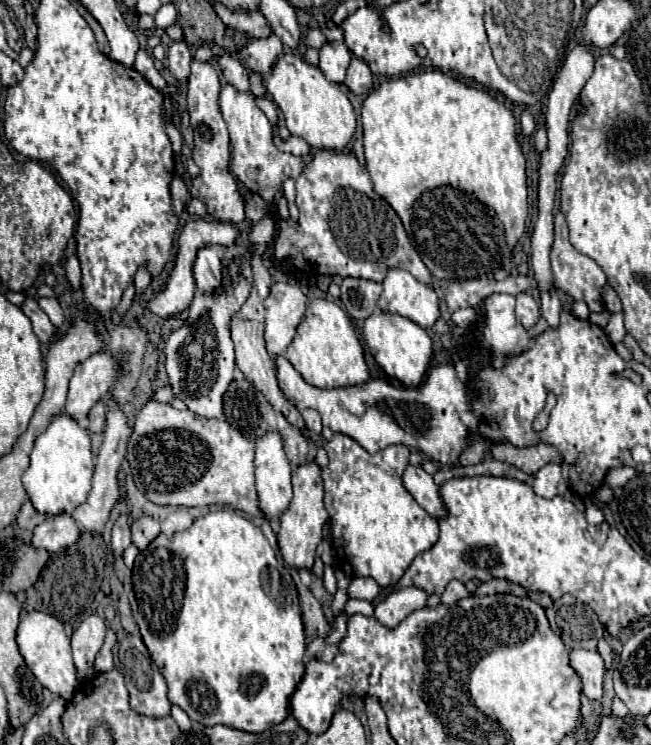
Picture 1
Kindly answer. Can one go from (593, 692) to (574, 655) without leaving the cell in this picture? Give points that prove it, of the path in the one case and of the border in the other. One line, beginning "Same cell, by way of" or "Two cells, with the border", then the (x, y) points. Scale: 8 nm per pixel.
Same cell, by way of (586, 674)

